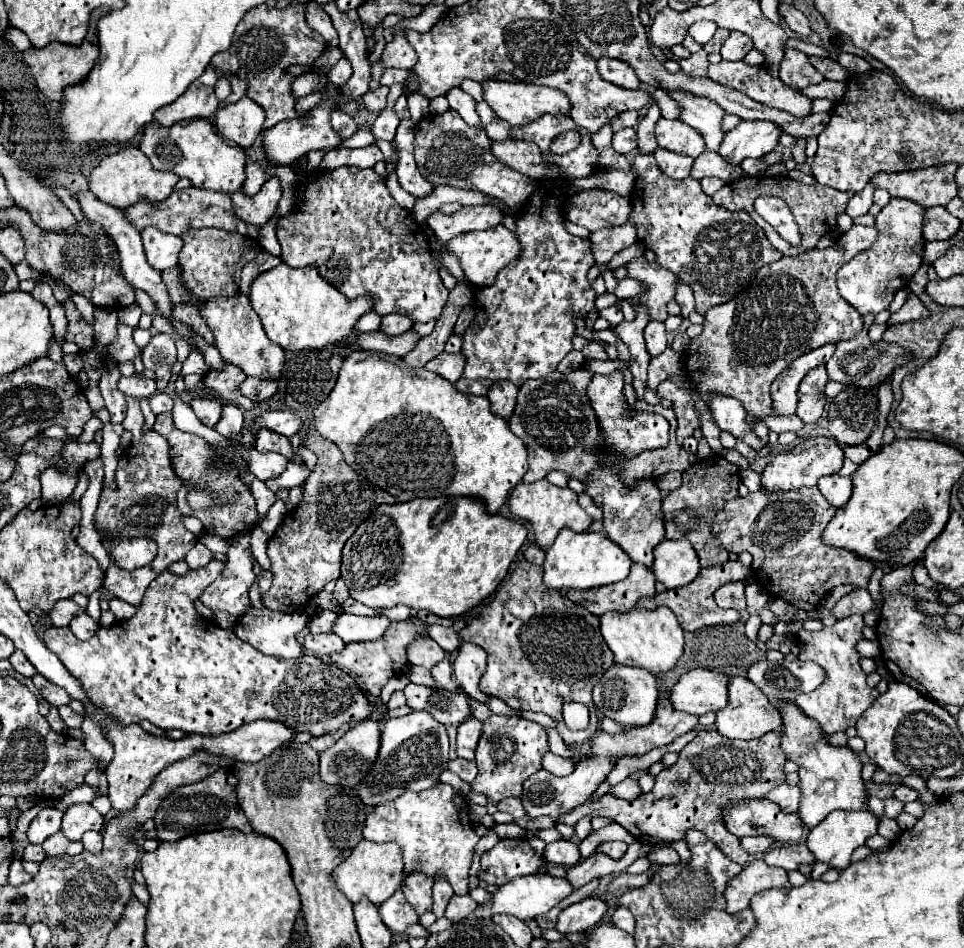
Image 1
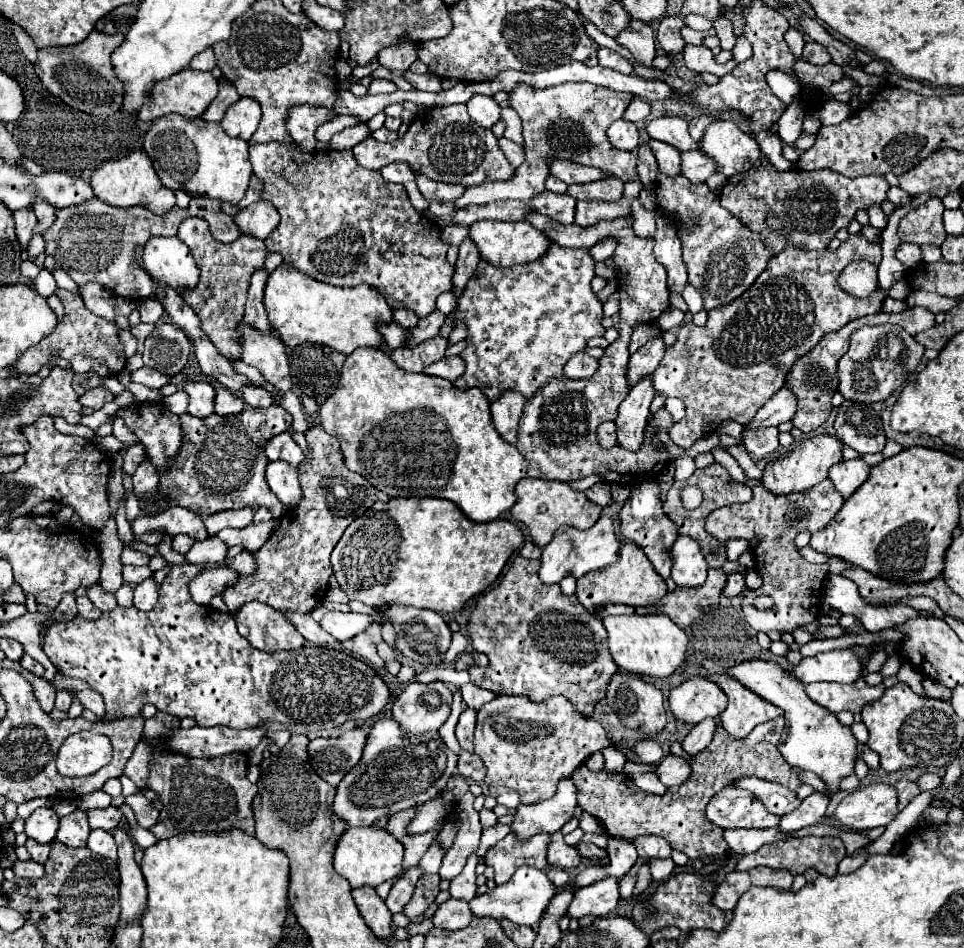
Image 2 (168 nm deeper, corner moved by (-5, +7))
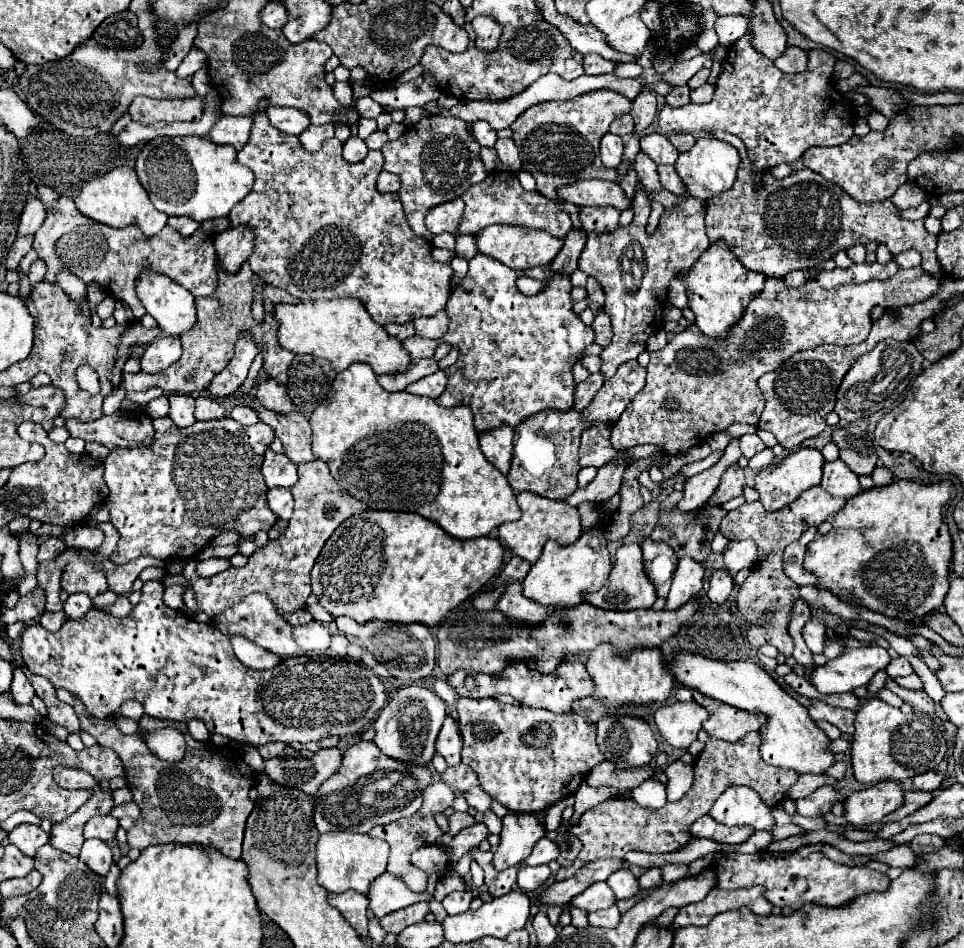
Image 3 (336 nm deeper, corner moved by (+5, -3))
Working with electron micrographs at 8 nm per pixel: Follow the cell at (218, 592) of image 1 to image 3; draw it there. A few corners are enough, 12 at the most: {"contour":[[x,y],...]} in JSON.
{"contour":[[183,585],[165,587],[163,603],[171,609],[183,607]]}

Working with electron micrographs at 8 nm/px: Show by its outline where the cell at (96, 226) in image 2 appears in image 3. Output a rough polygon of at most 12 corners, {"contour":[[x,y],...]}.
{"contour":[[61,197],[37,229],[47,277],[67,267],[145,315],[143,269],[217,289],[213,237],[85,219]]}

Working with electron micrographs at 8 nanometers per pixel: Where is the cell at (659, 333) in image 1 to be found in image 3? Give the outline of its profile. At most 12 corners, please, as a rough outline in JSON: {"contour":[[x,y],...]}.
{"contour":[[623,363],[603,383],[583,423],[613,425],[645,385],[645,369]]}

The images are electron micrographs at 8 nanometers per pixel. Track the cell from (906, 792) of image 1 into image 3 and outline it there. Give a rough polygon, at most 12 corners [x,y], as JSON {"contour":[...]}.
{"contour":[[931,769],[915,775],[913,787],[917,791],[939,789],[945,773]]}

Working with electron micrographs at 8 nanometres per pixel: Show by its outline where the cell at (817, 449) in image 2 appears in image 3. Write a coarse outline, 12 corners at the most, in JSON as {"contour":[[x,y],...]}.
{"contour":[[797,449],[755,477],[767,511],[821,483],[817,449]]}

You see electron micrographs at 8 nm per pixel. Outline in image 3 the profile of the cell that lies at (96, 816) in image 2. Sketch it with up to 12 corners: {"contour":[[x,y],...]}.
{"contour":[[111,815],[93,817],[85,825],[85,839],[111,843],[119,821]]}

